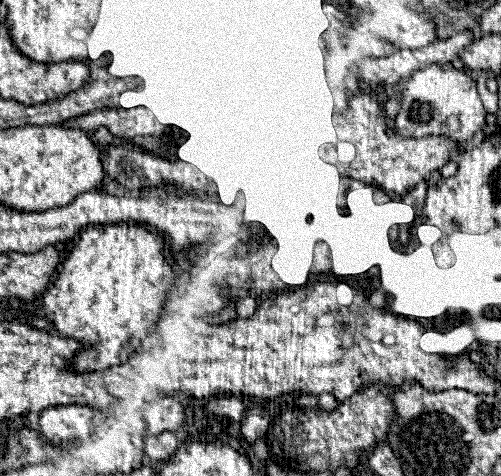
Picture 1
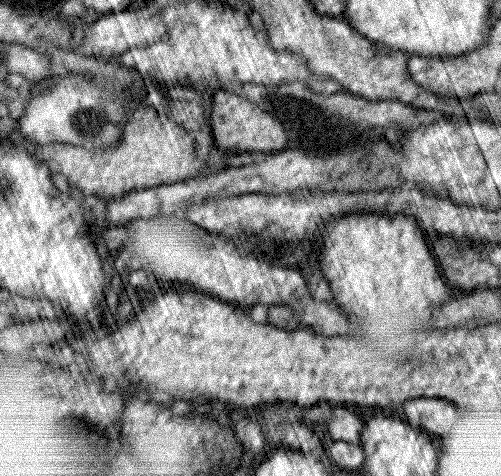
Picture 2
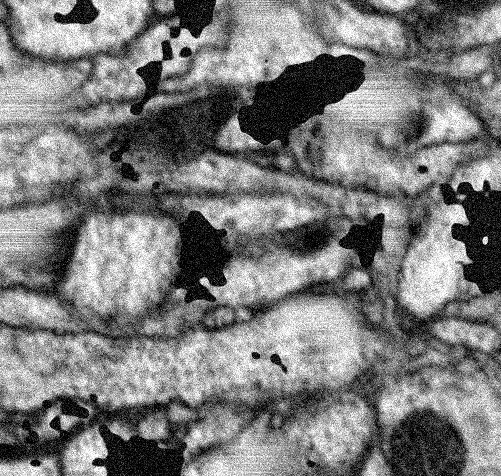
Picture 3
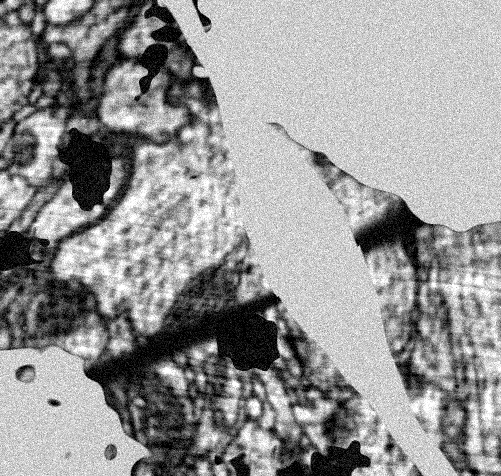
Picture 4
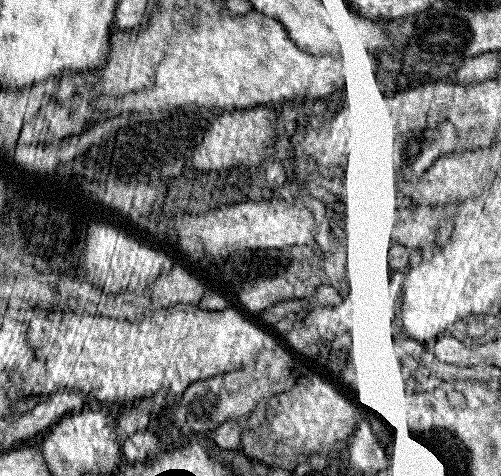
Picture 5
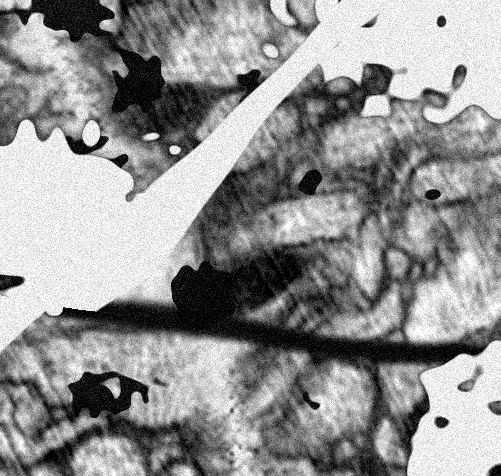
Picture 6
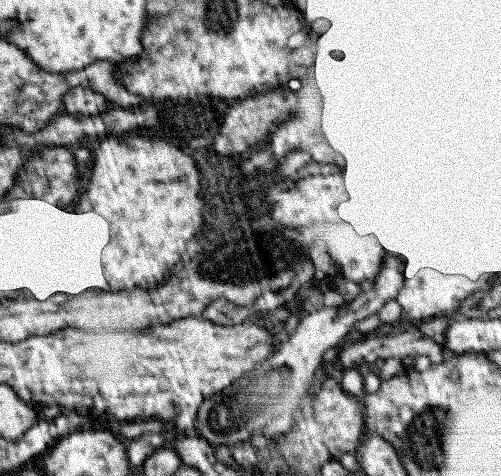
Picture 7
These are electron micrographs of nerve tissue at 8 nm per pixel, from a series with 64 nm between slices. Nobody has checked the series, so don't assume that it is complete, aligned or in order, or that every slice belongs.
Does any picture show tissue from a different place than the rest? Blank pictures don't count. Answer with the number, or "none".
4

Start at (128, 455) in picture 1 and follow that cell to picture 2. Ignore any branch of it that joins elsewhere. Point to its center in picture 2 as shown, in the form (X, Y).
(396, 452)

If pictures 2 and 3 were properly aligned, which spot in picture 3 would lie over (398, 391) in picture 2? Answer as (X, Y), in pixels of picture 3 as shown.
(102, 391)

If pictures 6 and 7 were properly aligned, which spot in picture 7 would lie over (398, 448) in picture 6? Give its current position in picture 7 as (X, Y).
(386, 466)

